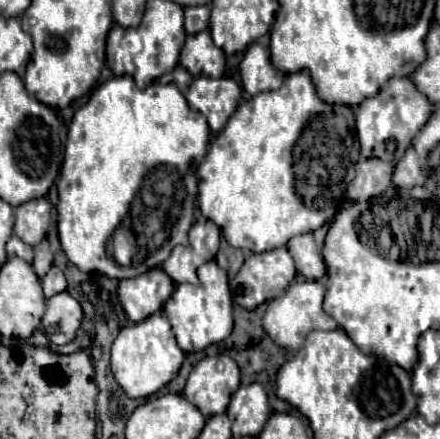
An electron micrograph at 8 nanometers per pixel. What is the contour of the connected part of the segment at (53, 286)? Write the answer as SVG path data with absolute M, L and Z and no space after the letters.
M52 266L48 274L42 278L42 288L44 288L46 298L52 298L54 294L66 290L66 278L58 266Z

